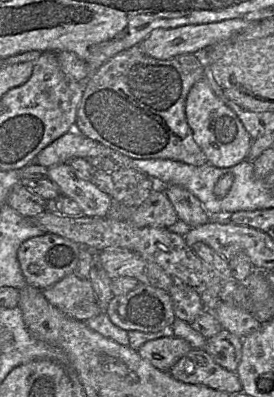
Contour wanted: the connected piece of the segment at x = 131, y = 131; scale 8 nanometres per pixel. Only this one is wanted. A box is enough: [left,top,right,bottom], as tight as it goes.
[74,46,207,167]

